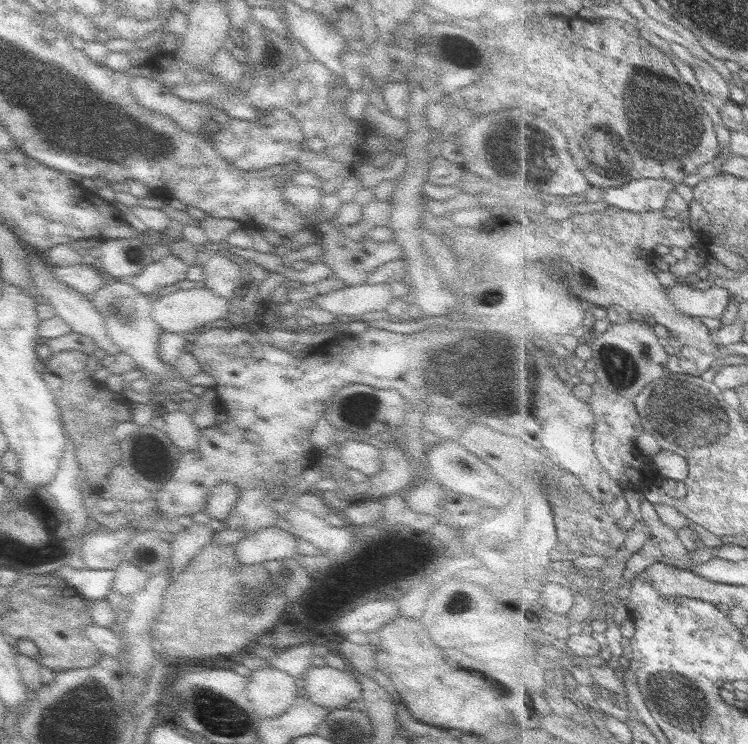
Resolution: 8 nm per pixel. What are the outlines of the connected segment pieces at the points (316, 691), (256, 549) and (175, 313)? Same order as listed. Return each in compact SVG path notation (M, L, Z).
M331 666L313 667L305 680L308 699L319 706L334 711L360 704L363 691L350 669L342 672Z
M268 527L247 534L236 544L236 557L242 564L269 564L268 560L296 558L298 537L280 527Z
M197 285L191 289L180 289L165 296L154 296L152 315L162 332L172 334L185 334L192 337L197 332L203 331L212 322L227 319L233 310L235 300L228 300L208 287Z

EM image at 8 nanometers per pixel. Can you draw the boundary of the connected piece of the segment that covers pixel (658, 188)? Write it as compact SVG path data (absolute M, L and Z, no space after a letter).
M648 178L602 191L601 200L608 202L610 207L646 213L668 208L670 194L676 191L676 185L672 185L668 180Z

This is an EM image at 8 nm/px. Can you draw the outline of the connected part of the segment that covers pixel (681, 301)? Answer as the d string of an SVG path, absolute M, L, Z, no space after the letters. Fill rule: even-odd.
M688 281L678 286L668 287L666 290L676 309L702 319L703 317L714 319L724 317L724 311L730 306L732 297L732 294L722 286L714 285L708 290L694 289L690 287Z

